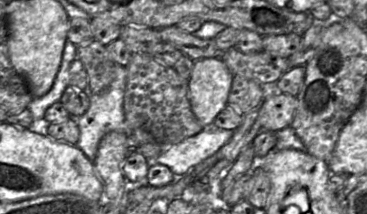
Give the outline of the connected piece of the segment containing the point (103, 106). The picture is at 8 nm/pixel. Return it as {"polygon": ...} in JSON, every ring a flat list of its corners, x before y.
{"polygon":[[115,65,114,79,101,93,90,94,90,106,78,117,80,137,76,146,94,162,98,145,104,135,111,131,128,134,124,113,124,96,127,66]]}

